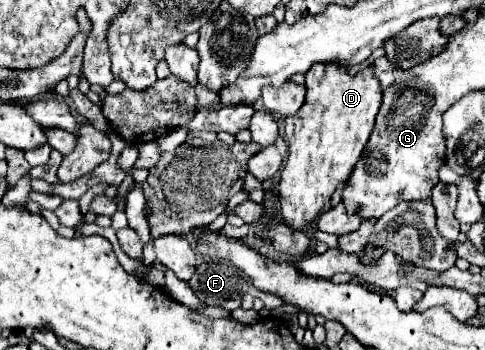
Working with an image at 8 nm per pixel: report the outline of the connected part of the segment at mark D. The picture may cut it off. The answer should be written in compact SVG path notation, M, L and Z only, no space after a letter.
M316 64L306 72L306 90L304 106L284 120L288 160L282 170L278 196L282 218L292 230L304 230L314 222L336 188L348 184L374 130L374 118L382 102L382 88L372 68L350 76L346 68Z

